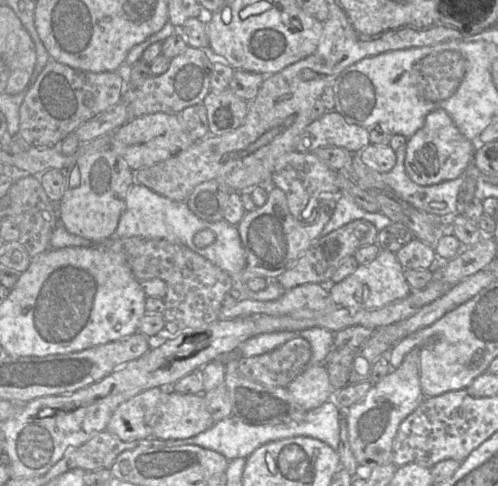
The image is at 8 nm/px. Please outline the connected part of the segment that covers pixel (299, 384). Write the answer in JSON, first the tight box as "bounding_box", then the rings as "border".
{"bounding_box":[286,364,334,411],"border":[[[324,364],[307,367],[286,388],[305,411],[321,406],[334,394]]]}

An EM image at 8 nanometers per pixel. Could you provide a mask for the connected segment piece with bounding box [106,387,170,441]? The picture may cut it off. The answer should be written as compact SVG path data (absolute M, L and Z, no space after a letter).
M151 388L121 403L113 412L106 430L122 441L152 437L157 408L170 388Z

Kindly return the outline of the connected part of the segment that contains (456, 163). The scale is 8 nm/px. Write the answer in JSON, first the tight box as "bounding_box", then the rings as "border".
{"bounding_box":[405,108,478,186],"border":[[[441,108],[431,111],[424,125],[408,138],[405,170],[409,178],[420,186],[430,186],[462,176],[473,165],[478,142],[465,137],[451,116]]]}

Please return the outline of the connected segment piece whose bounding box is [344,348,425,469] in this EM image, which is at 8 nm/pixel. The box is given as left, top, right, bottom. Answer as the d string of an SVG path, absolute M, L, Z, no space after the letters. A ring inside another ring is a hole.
M419 348L409 352L401 365L373 384L364 398L345 412L349 443L359 465L375 468L390 463L393 440L401 422L422 403L425 396L419 378Z

